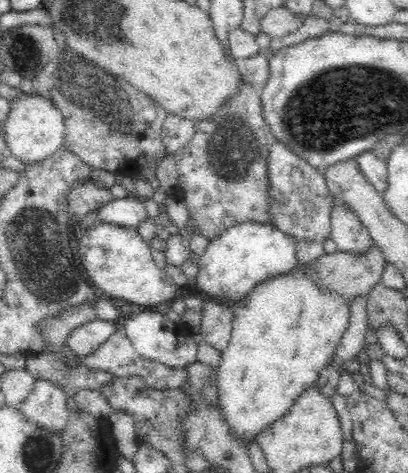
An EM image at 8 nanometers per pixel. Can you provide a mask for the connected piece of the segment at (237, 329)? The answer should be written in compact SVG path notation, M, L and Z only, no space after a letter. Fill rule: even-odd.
M295 268L290 276L260 285L233 312L230 343L221 352L217 369L218 414L238 445L249 448L258 437L287 417L301 395L316 387L320 371L333 363L336 347L349 322L349 307L328 298L306 282Z

